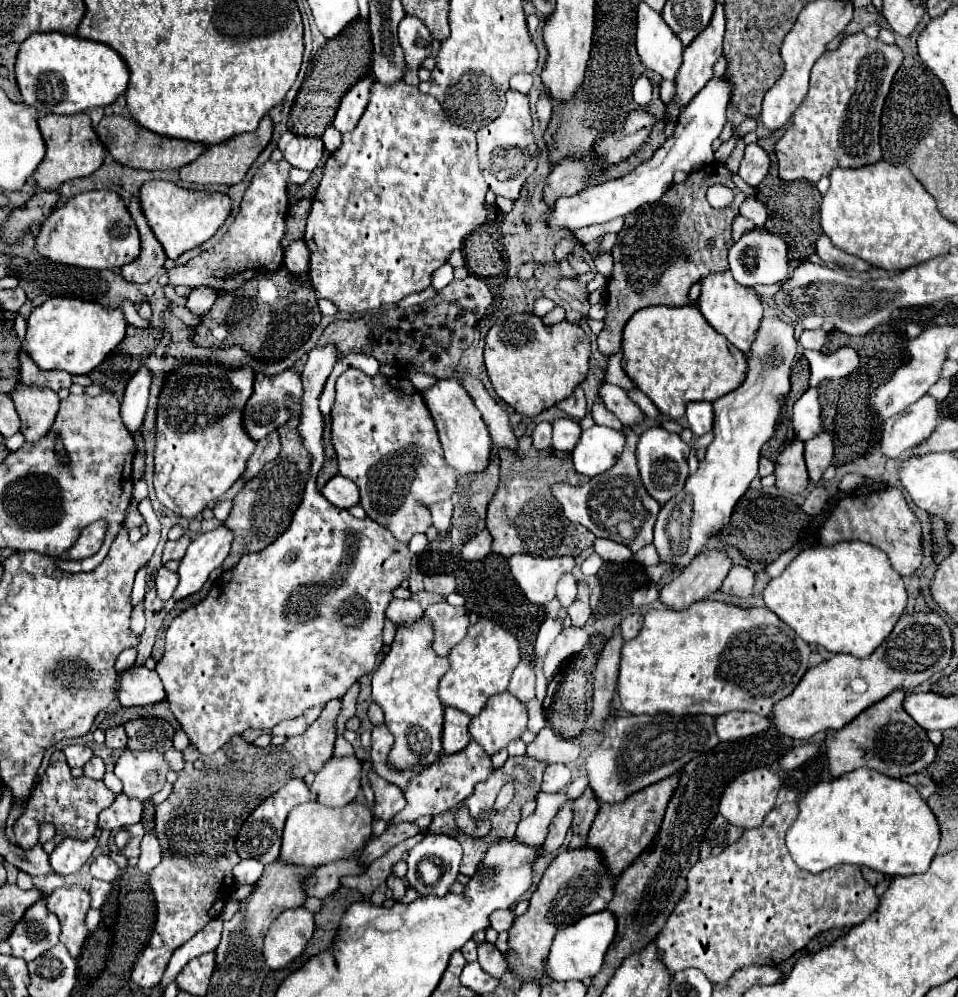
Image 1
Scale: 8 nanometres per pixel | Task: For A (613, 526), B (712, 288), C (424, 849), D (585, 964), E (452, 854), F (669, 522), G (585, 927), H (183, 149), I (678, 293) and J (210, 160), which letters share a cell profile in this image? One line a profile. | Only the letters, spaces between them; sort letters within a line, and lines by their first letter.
A
B
C E
D G
F
H
I
J

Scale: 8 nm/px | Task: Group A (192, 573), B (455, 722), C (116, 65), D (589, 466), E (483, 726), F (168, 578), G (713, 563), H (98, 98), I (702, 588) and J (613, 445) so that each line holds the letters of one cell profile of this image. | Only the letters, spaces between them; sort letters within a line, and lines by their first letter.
A
B
C H
D J
E
F
G I

